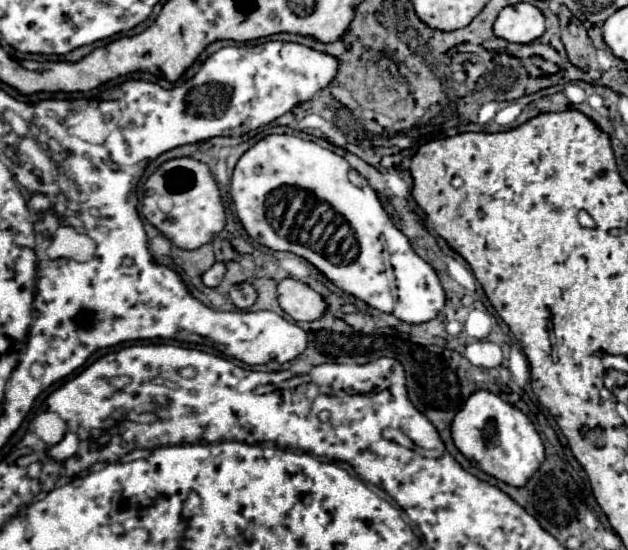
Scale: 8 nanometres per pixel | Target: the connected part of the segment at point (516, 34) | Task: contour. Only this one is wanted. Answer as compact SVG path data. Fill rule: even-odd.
M518 2L500 12L498 20L494 22L494 32L498 38L528 44L544 34L544 22L546 18L540 8L528 2Z

